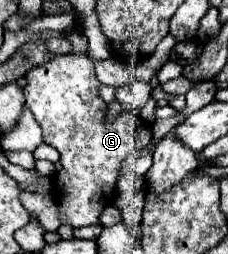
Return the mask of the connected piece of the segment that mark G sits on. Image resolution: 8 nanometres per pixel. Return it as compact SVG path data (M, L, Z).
M58 56L52 62L30 70L26 80L26 106L42 128L42 140L60 152L62 172L56 174L56 188L62 192L56 194L60 220L68 222L72 228L100 224L98 218L102 210L112 202L122 162L130 154L150 146L152 126L148 122L144 124L140 116L126 112L120 112L114 120L106 118L106 102L98 96L100 82L88 56Z

